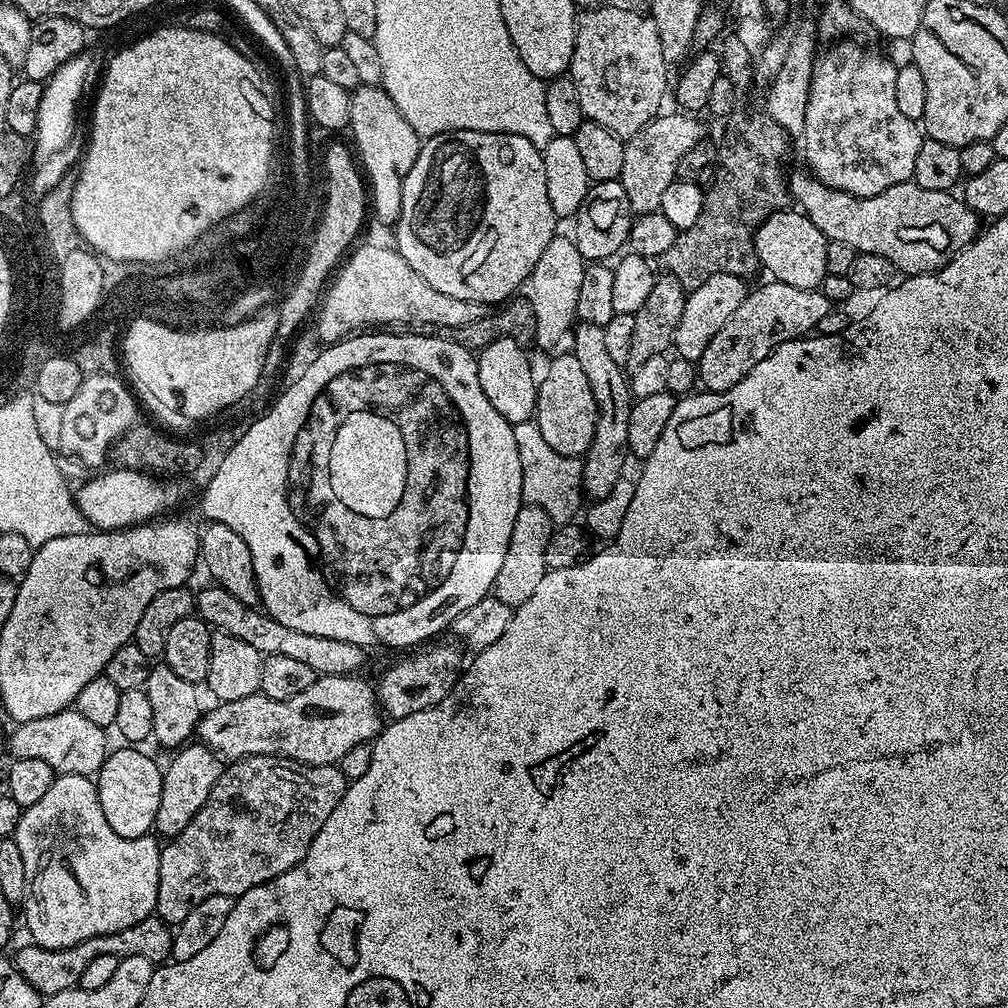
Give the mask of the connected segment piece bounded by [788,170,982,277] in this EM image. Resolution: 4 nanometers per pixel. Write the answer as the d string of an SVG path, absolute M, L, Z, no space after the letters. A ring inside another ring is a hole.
M811 171L788 176L788 194L795 207L824 232L827 240L846 242L857 254L873 252L891 262L905 277L936 272L957 252L976 239L982 220L959 195L942 190L922 190L914 182L890 186L882 194L865 200L827 188Z

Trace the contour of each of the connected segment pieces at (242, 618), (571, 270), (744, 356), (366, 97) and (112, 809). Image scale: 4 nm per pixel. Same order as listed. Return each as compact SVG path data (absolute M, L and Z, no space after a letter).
M219 586L204 588L195 593L195 615L199 616L209 628L226 632L242 642L250 642L254 650L264 656L286 654L286 658L295 658L310 666L316 676L351 676L361 671L364 664L365 645L354 642L338 642L338 638L322 638L314 634L302 634L302 630L290 630L290 626L282 626L274 617L259 607L244 604L234 594Z
M566 234L553 237L538 258L524 288L524 296L534 319L537 347L552 348L569 333L574 322L578 291L582 286L585 267L586 261L578 253L575 240Z
M781 280L767 282L761 288L756 288L745 295L744 300L738 306L728 321L710 338L710 346L702 350L702 358L698 362L698 380L707 391L714 393L728 392L736 385L741 378L762 358L766 358L780 344L785 344L788 340L799 340L811 333L815 329L816 323L826 316L830 311L830 304L823 296L823 291L809 290L783 284Z
M366 84L352 92L350 102L350 133L356 139L355 151L358 153L359 163L366 173L367 183L370 185L370 208L376 211L376 216L388 226L395 225L400 216L402 206L402 186L410 166L420 153L422 138L402 118L398 106L394 106L394 98L384 91L383 87Z
M120 746L105 756L100 771L94 777L100 813L106 818L110 830L122 838L143 836L153 827L162 798L164 774L146 753L136 746Z

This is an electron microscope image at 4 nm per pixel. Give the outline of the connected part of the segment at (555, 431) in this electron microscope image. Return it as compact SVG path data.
M570 354L556 356L549 362L544 376L542 372L536 386L534 421L546 442L563 457L580 458L587 452L596 425L596 403L590 390L590 381L586 379L578 358Z

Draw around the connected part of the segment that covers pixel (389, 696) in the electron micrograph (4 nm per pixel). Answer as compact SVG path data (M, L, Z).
M440 642L429 643L408 654L413 654L413 656L398 661L381 678L380 684L378 683L378 699L385 717L401 720L410 714L418 714L418 710L426 710L430 706L442 702L442 698L446 698L452 693L452 687L460 679L462 671L460 652L452 644L436 643Z

